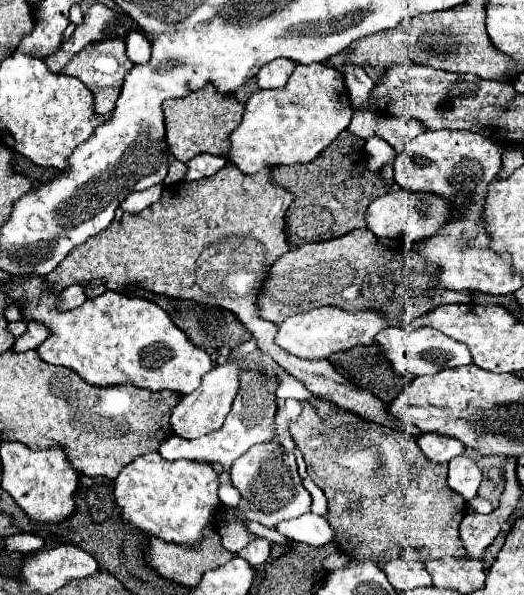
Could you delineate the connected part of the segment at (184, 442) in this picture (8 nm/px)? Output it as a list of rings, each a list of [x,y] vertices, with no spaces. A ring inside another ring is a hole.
[[[256,367],[246,369],[240,375],[240,391],[232,403],[230,413],[226,415],[224,425],[214,431],[208,433],[200,439],[182,439],[176,437],[176,433],[172,433],[170,439],[166,439],[158,453],[162,455],[162,459],[166,461],[176,461],[176,459],[190,459],[190,461],[206,461],[206,463],[220,463],[224,471],[230,471],[230,465],[234,459],[238,459],[240,455],[244,455],[252,445],[256,443],[264,443],[264,441],[272,441],[274,431],[272,431],[272,423],[274,423],[274,411],[276,411],[276,387],[278,387],[278,379],[270,377],[266,371],[260,371]]]

